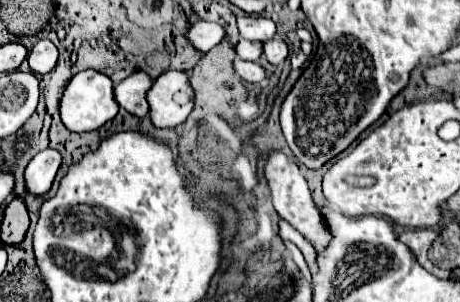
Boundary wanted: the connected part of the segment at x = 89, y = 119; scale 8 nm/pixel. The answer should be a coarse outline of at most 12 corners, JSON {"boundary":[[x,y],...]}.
{"boundary":[[77,73],[61,97],[61,121],[95,131],[119,111],[113,81]]}

